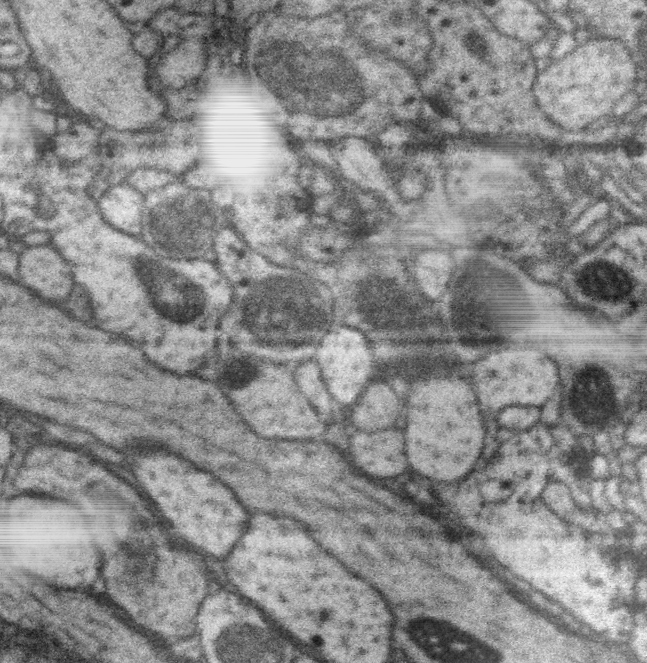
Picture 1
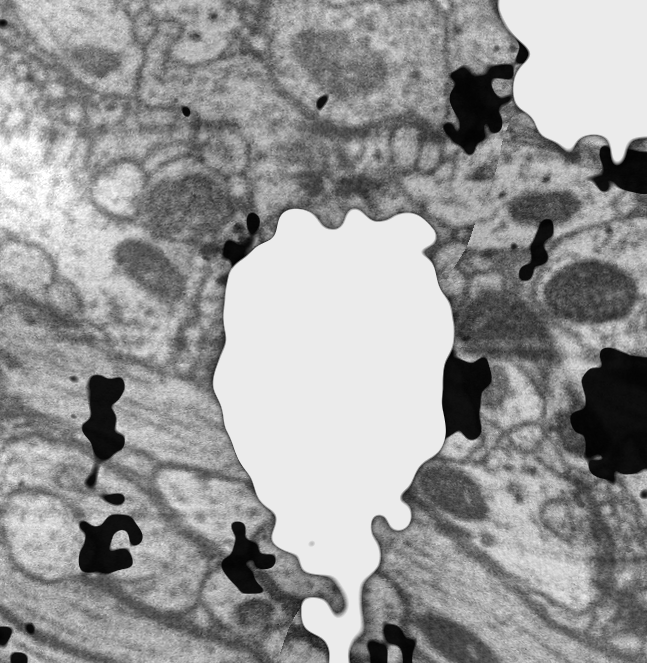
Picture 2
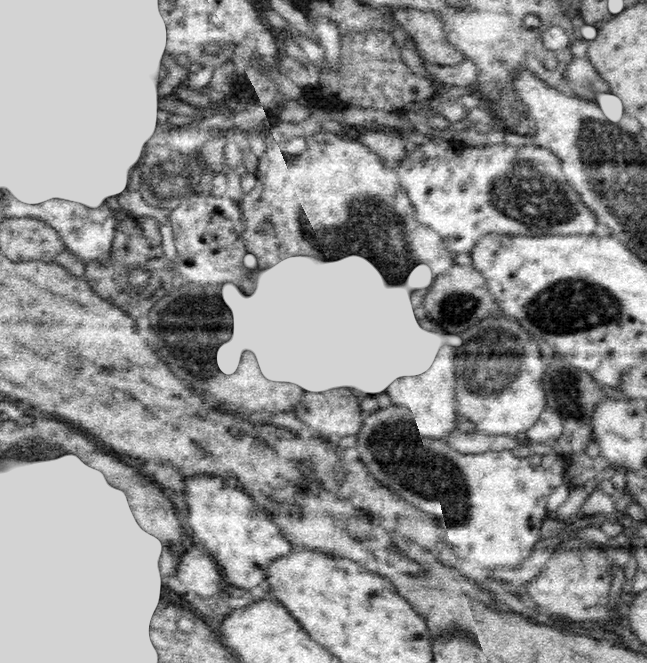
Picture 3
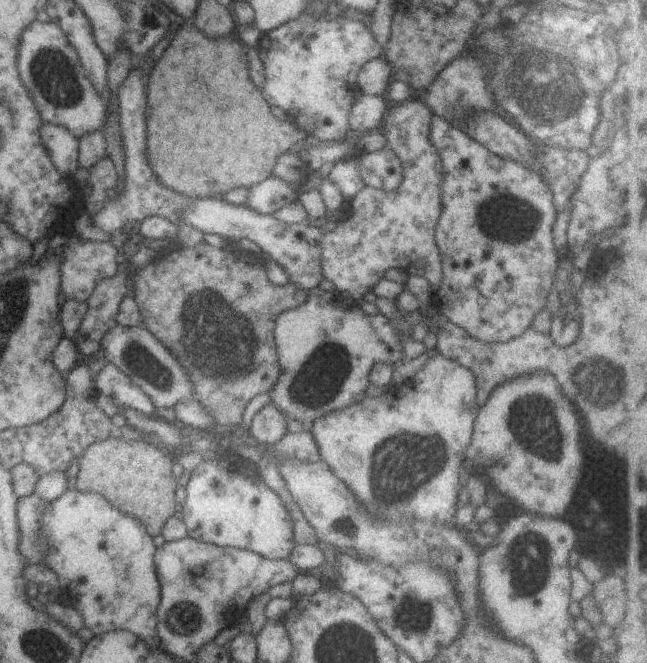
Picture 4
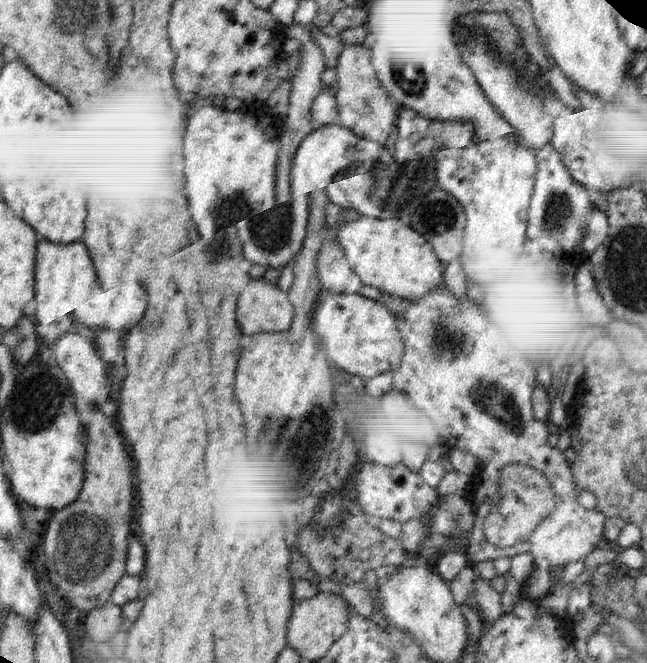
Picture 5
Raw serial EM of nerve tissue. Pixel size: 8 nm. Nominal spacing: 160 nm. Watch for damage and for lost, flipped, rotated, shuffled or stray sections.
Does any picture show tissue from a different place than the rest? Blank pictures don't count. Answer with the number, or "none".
4

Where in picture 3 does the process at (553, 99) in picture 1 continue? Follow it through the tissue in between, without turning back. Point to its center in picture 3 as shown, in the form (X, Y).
(636, 54)

